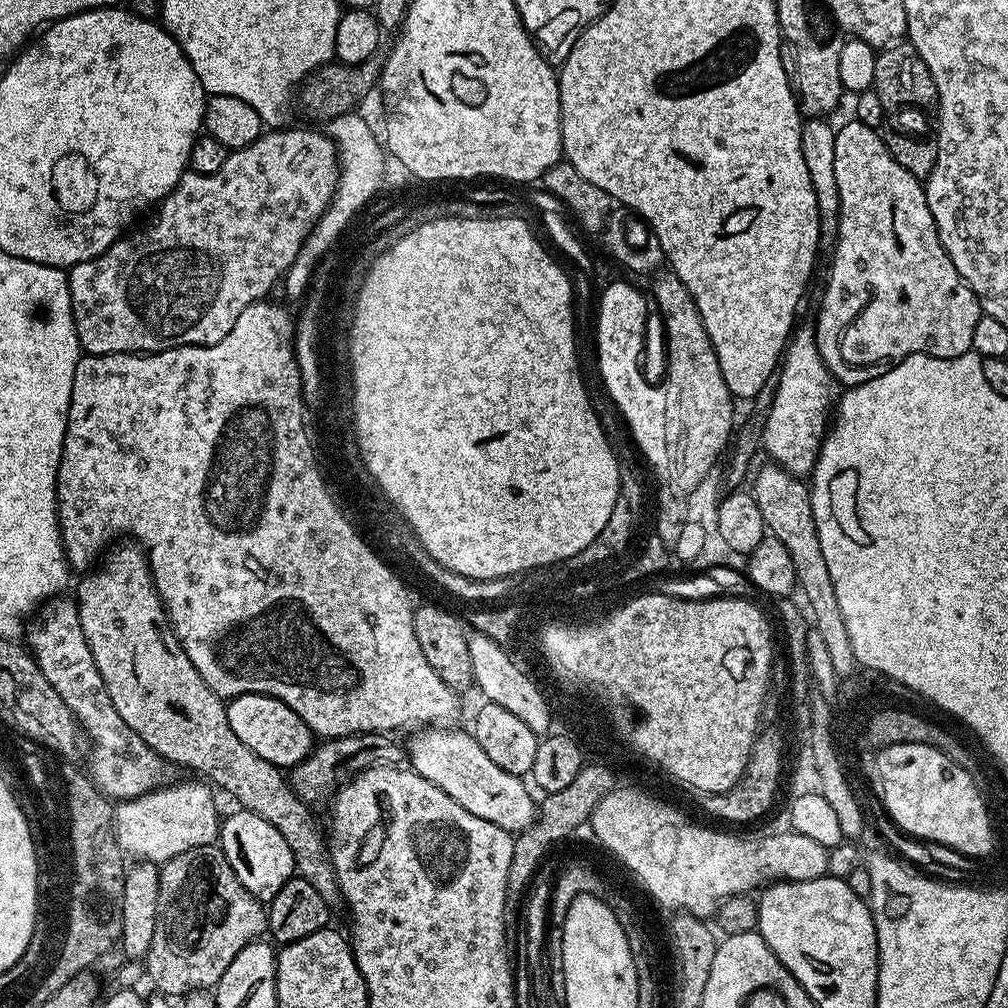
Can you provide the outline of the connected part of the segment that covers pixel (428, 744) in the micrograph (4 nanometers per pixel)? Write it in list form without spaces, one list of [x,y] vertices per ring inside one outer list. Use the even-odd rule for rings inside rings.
[[[429,726],[409,736],[412,737],[408,740],[407,763],[412,771],[426,778],[426,782],[434,782],[438,790],[446,790],[446,794],[450,794],[458,806],[470,810],[470,814],[478,814],[478,818],[486,818],[486,822],[494,822],[494,826],[513,834],[523,832],[536,819],[538,808],[534,800],[532,804],[529,785],[521,777],[490,762],[486,750],[478,746],[471,731],[459,732],[456,726]]]

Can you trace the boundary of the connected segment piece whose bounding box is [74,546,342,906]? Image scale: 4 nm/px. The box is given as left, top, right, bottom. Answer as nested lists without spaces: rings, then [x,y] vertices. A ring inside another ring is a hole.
[[[113,547],[95,571],[81,575],[84,577],[74,593],[82,632],[86,634],[114,710],[169,765],[181,764],[192,772],[201,772],[205,777],[200,776],[209,785],[229,792],[241,809],[266,818],[286,838],[299,879],[310,882],[328,905],[339,905],[342,897],[338,878],[328,856],[325,837],[312,825],[312,812],[308,809],[311,807],[296,795],[289,777],[281,769],[266,762],[266,758],[258,758],[230,730],[225,701],[206,686],[202,674],[194,670],[194,662],[186,658],[186,650],[182,650],[182,642],[174,634],[144,549],[131,547]]]

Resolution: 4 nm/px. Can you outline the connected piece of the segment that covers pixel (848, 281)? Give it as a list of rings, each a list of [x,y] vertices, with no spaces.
[[[852,119],[848,125],[836,130],[836,137],[834,138],[834,178],[838,178],[838,194],[840,195],[840,219],[838,221],[838,231],[834,237],[836,254],[828,286],[824,298],[820,302],[820,313],[816,316],[816,324],[814,323],[818,354],[822,354],[822,362],[826,362],[828,371],[832,374],[832,379],[841,385],[851,386],[862,382],[870,382],[870,378],[878,378],[882,374],[886,374],[888,368],[893,368],[898,362],[902,362],[905,358],[914,354],[926,354],[934,358],[949,360],[972,351],[974,326],[978,326],[978,318],[982,314],[980,303],[970,290],[970,286],[958,274],[954,262],[950,262],[950,258],[942,246],[936,223],[930,214],[930,206],[926,202],[924,184],[916,177],[911,176],[905,168],[898,166],[898,162],[894,162],[890,150],[886,150],[883,135],[877,129],[866,126],[858,119]]]

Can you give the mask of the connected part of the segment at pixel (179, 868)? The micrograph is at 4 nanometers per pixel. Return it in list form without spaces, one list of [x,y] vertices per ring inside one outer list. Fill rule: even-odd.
[[[215,843],[204,846],[198,846],[196,849],[186,850],[185,853],[178,854],[177,857],[170,858],[169,861],[161,863],[160,869],[160,893],[158,894],[158,918],[156,919],[156,929],[154,930],[154,942],[150,942],[150,950],[146,957],[146,965],[148,964],[148,976],[152,979],[152,984],[157,993],[163,994],[169,998],[180,998],[189,992],[198,992],[201,990],[215,989],[216,983],[222,978],[222,974],[226,974],[226,966],[230,966],[230,962],[234,962],[234,958],[238,958],[238,954],[248,944],[257,943],[261,939],[260,935],[266,932],[266,908],[261,901],[254,898],[254,894],[250,894],[250,890],[246,890],[246,886],[242,886],[242,882],[238,882],[238,874],[234,874],[234,870],[230,866],[230,862],[226,862],[224,851]]]

